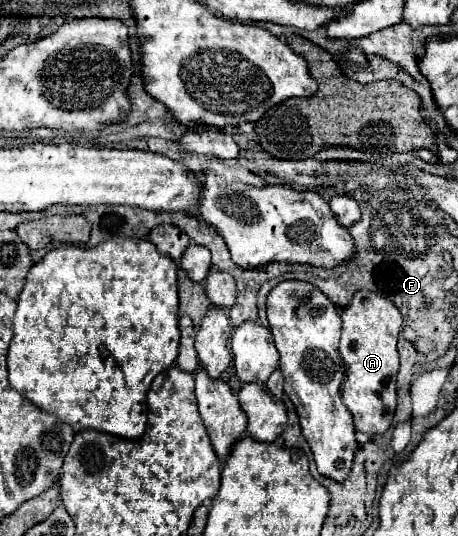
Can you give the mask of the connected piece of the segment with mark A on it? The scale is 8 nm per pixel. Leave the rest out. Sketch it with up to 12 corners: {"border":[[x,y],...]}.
{"border":[[362,289],[340,309],[342,403],[390,429],[400,309]]}

